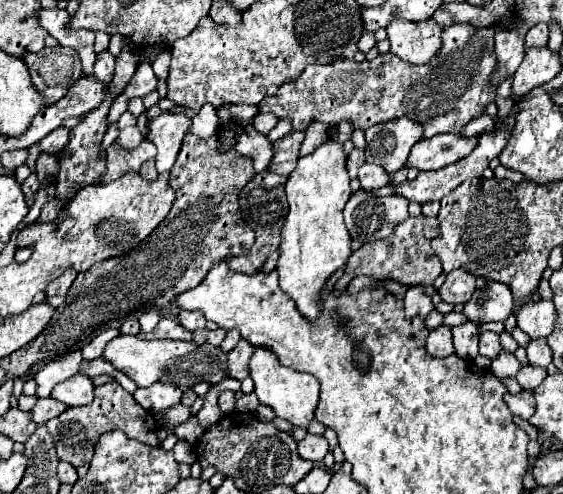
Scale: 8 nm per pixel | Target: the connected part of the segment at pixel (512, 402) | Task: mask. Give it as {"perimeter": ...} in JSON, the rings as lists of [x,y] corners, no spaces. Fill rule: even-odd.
{"perimeter":[[[519,392],[519,394],[505,394],[503,400],[507,402],[507,406],[511,408],[513,414],[519,414],[523,420],[529,420],[529,416],[533,416],[535,412],[535,400],[531,396],[531,392]]]}

